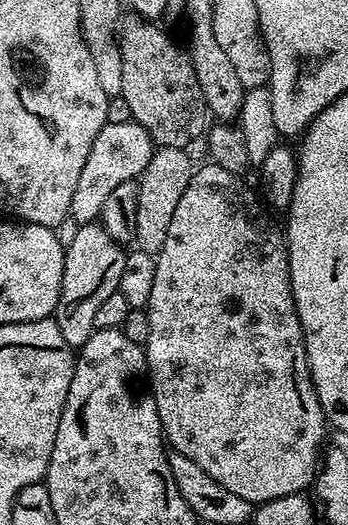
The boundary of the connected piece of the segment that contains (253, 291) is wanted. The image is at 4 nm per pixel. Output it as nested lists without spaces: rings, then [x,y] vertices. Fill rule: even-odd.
[[[206,163],[205,166],[194,168],[191,183],[187,183],[187,191],[183,191],[183,199],[179,199],[178,205],[175,206],[175,219],[171,219],[171,227],[167,227],[167,240],[163,243],[163,247],[156,253],[157,266],[155,267],[155,283],[151,287],[151,299],[149,300],[148,315],[151,323],[151,335],[145,344],[145,363],[147,366],[147,380],[149,388],[155,399],[155,407],[159,411],[159,419],[161,420],[161,432],[167,442],[168,448],[179,455],[187,455],[187,459],[192,459],[194,463],[199,463],[199,467],[203,467],[203,471],[207,471],[207,475],[211,475],[211,479],[215,483],[219,483],[223,487],[227,487],[227,491],[232,491],[234,495],[239,495],[239,499],[247,499],[249,504],[256,507],[265,501],[271,499],[283,499],[283,495],[295,495],[296,493],[305,493],[306,490],[314,484],[315,478],[319,472],[319,458],[322,456],[323,448],[321,444],[325,441],[325,429],[327,430],[327,418],[323,407],[319,403],[319,395],[315,391],[315,383],[311,379],[311,371],[309,370],[309,360],[307,359],[307,351],[305,350],[305,336],[301,330],[301,320],[297,314],[297,304],[293,298],[293,285],[291,284],[291,275],[289,274],[289,246],[285,244],[285,239],[280,228],[273,226],[271,218],[265,214],[266,206],[259,200],[258,194],[253,194],[247,186],[244,185],[242,178],[231,171],[225,171],[223,167]]]

